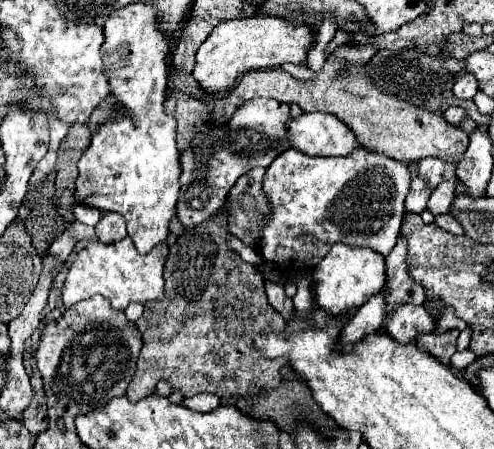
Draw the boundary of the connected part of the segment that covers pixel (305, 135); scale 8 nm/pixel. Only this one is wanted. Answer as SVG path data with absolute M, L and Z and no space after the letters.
M308 112L288 124L292 148L308 156L350 156L360 146L356 134L334 114Z

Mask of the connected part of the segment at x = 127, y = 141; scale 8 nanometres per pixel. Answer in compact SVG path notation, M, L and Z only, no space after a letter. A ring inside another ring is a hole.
M134 2L120 10L114 10L104 24L106 42L102 52L106 56L106 70L112 94L126 106L128 116L112 118L100 130L94 132L90 148L78 162L80 176L76 180L76 202L94 206L98 210L118 212L126 218L128 236L134 240L140 254L148 254L154 246L164 242L170 234L168 224L176 216L178 192L180 192L180 152L176 148L176 126L174 118L164 114L164 98L166 98L166 78L168 64L166 56L170 52L166 34L156 26L162 18L162 12L156 6L148 6L146 2ZM122 44L128 44L128 54L124 58Z

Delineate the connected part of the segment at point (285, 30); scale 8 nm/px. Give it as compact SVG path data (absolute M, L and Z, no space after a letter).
M250 16L218 24L206 42L196 52L196 66L192 76L208 94L230 90L244 72L260 68L276 68L284 62L308 64L308 52L314 44L314 32L308 26L292 24L276 16Z

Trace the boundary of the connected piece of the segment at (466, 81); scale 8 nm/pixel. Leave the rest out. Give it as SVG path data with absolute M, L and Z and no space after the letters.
M458 76L454 84L454 96L458 100L472 100L478 92L478 82L474 82L474 76Z

